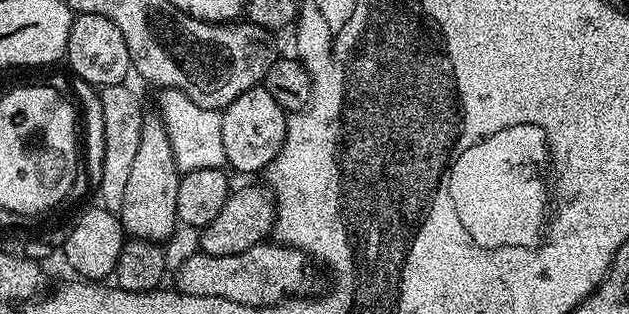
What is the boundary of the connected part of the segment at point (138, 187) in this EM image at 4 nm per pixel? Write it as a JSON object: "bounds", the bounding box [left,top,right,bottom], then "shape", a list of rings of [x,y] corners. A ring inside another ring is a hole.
{"bounds":[117,114,181,244],"shape":[[[158,114],[146,116],[141,125],[141,146],[131,166],[131,175],[125,188],[125,201],[117,213],[123,230],[132,239],[162,244],[177,228],[177,185],[181,172],[169,145],[169,133]]]}

